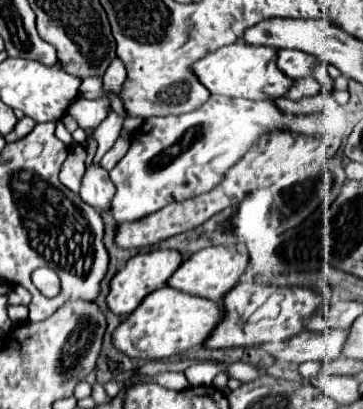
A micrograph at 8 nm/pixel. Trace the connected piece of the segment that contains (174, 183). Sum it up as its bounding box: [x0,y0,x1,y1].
[110,96,318,222]

